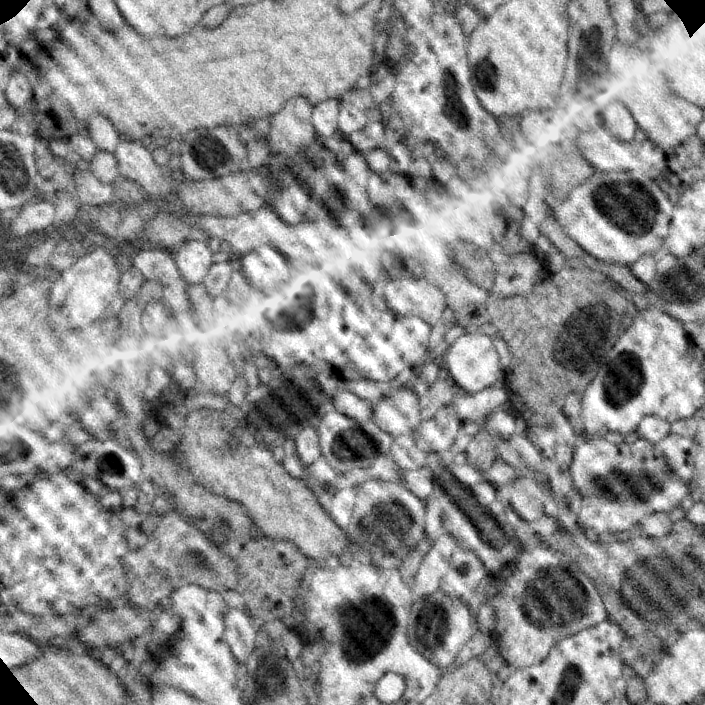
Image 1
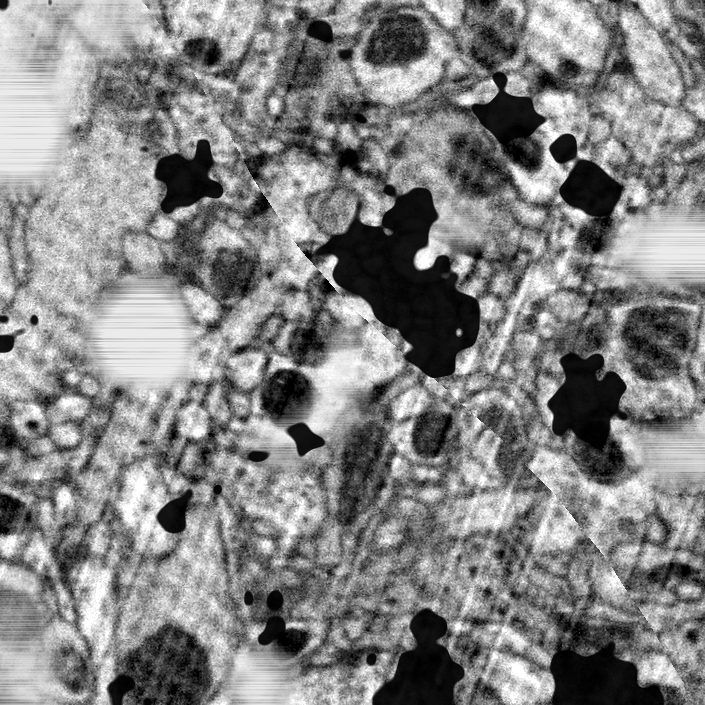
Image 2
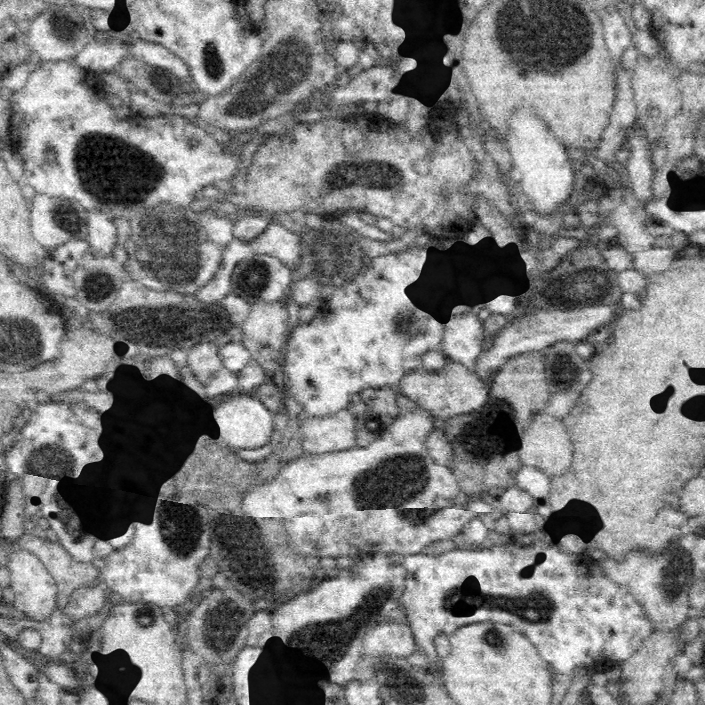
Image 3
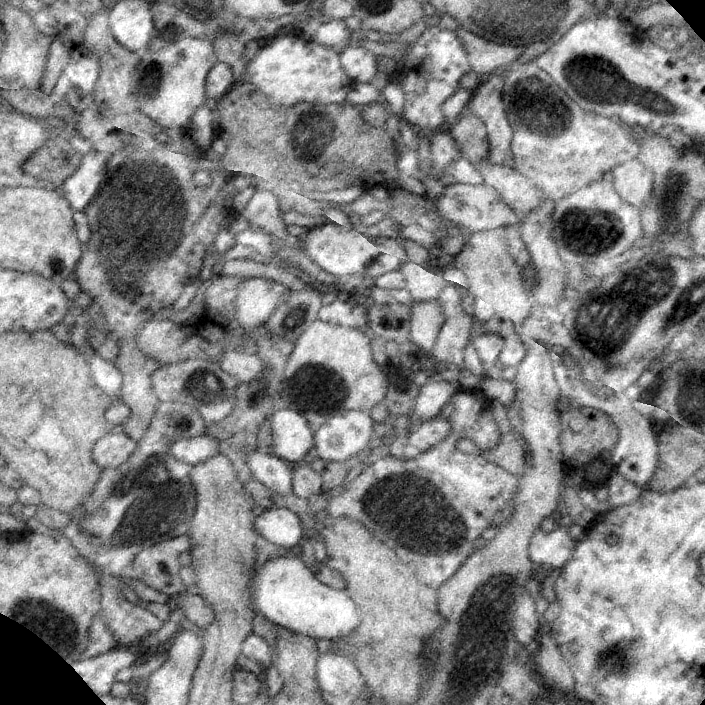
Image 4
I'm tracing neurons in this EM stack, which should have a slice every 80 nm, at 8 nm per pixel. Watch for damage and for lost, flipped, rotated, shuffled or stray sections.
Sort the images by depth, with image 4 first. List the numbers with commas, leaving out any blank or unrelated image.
4, 2, 1, 3

